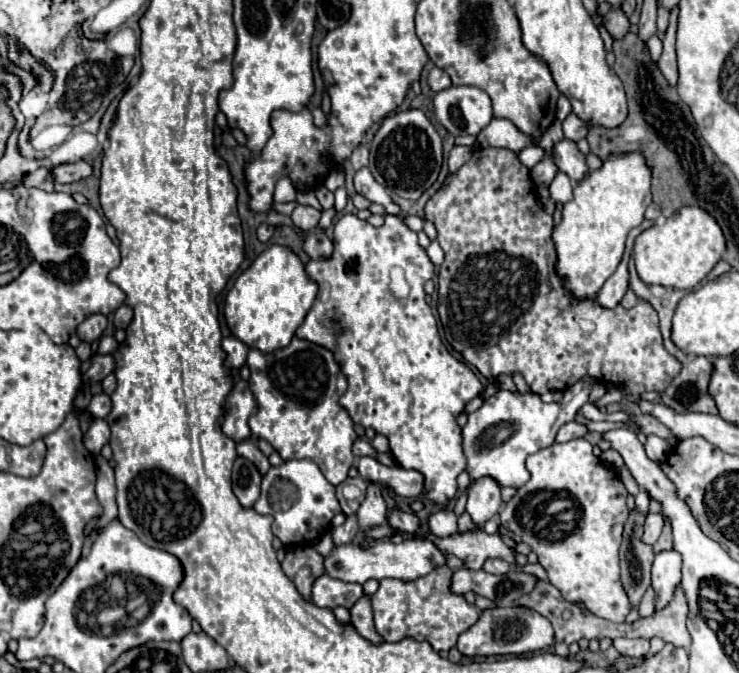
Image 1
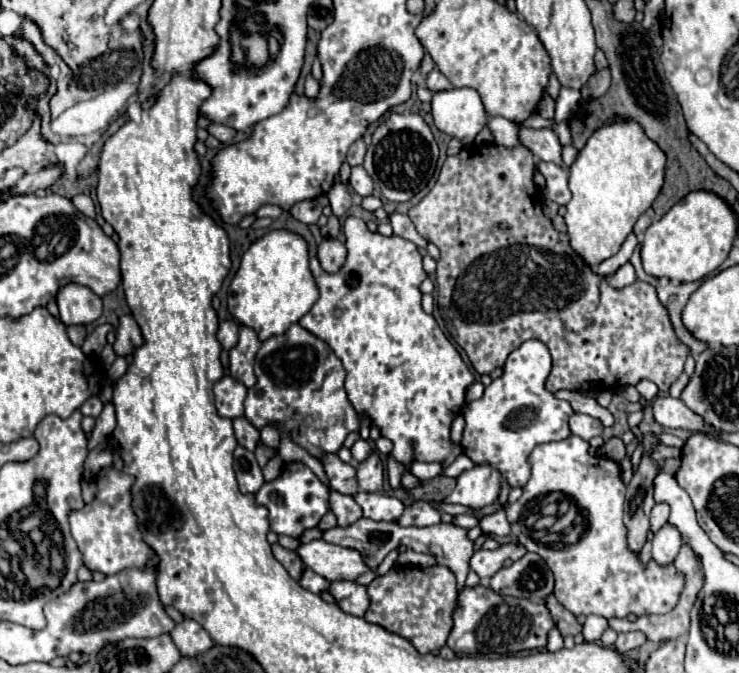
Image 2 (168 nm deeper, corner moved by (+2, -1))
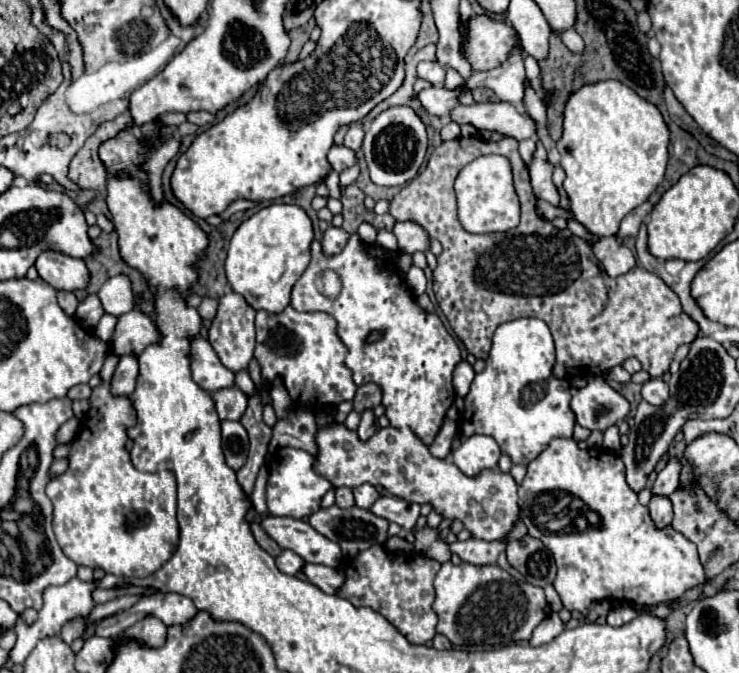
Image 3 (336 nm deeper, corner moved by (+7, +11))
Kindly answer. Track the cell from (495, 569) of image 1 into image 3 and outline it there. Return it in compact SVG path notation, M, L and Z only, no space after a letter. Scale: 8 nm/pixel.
M470 538L466 542L450 544L450 552L458 554L468 564L496 564L498 554L504 552L504 542L484 542Z

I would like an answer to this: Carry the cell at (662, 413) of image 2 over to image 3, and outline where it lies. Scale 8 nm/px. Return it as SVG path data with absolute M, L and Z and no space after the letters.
M660 378L656 380L648 380L644 386L642 386L642 398L654 406L662 406L666 400L668 400L668 384Z

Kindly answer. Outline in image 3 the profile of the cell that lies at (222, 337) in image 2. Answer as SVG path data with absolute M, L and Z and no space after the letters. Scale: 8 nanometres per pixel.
M202 298L200 306L198 306L198 314L204 318L204 320L212 320L214 314L216 314L216 308L218 308L218 302L212 300L212 298Z

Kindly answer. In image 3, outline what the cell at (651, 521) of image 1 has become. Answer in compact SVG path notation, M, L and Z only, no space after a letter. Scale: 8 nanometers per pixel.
M670 458L666 468L658 472L656 482L652 484L652 492L670 496L680 486L680 470L682 470L682 462L678 458Z

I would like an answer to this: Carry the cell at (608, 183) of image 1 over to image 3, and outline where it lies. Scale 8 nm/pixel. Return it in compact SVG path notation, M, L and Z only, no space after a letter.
M600 80L572 92L564 106L562 138L556 142L556 148L560 152L560 166L566 174L564 190L570 198L576 220L592 234L616 234L622 218L646 202L664 180L668 144L670 132L660 110L648 100L642 100L632 88L626 88L626 84L618 80Z

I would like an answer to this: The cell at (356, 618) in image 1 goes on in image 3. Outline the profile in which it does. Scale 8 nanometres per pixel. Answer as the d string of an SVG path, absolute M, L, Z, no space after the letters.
M304 562L302 572L308 578L308 582L316 584L326 594L336 594L336 590L344 584L344 572L340 568L330 568L330 566Z

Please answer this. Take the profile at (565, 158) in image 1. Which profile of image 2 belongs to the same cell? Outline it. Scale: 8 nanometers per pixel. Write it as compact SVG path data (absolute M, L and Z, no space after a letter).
M521 126L519 136L521 136L521 144L525 148L529 148L535 158L563 166L563 160L561 160L563 146L561 146L561 142L553 130L547 130L547 128L533 130L533 128Z

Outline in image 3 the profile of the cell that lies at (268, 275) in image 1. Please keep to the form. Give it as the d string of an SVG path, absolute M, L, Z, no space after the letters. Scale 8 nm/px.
M270 204L246 218L234 232L228 256L226 276L234 292L242 294L254 310L282 312L290 304L290 290L310 262L310 244L314 240L312 220L296 204Z

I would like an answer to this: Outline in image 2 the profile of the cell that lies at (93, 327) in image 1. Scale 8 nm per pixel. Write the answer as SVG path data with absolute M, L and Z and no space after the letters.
M67 284L59 290L57 306L61 320L67 326L87 326L101 316L101 298L77 284Z

